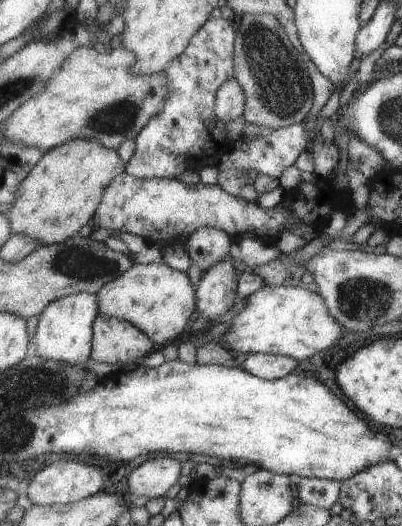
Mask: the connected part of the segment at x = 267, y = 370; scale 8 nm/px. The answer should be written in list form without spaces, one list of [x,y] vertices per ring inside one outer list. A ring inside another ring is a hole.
[[[249,354],[239,358],[239,365],[243,370],[251,375],[258,376],[264,380],[274,380],[289,372],[292,372],[298,364],[295,359],[285,355],[275,354]]]

